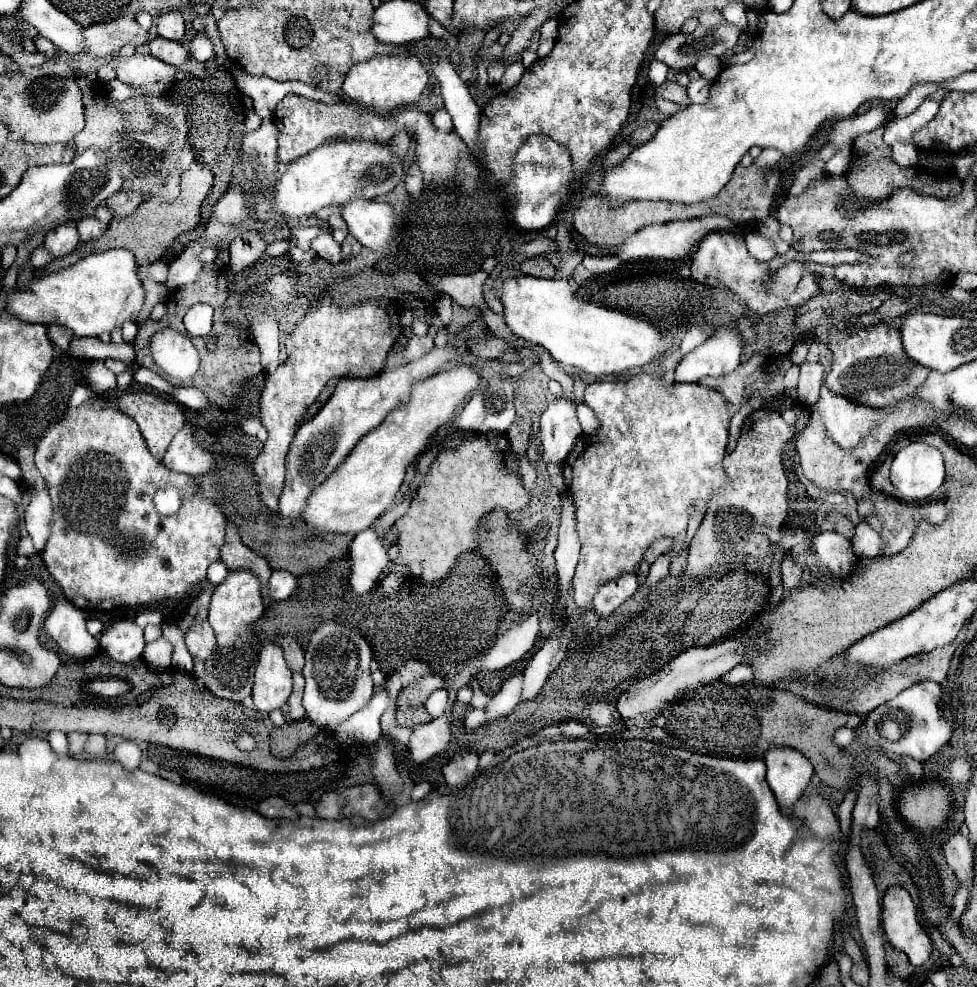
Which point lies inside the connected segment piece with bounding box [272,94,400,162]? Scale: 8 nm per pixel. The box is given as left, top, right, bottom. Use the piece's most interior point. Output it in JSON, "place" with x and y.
{"place":[304,124]}

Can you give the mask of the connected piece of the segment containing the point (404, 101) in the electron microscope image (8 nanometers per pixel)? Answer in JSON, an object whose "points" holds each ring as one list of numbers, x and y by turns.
{"points":[[398,50,392,54,380,54,370,58,368,62,360,62,352,66,344,78,342,90,348,98,352,98,356,104,374,108,378,112,390,112,400,106,408,106,416,102,422,94,422,90,428,84,428,72,422,66,422,62,408,50]]}

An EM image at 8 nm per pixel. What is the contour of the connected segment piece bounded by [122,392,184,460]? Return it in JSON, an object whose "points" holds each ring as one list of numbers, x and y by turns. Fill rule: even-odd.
{"points":[[140,392,128,394,130,400,122,404,122,412,138,422,138,428,154,458,162,460,174,434,184,426,184,414,176,402,156,394]]}

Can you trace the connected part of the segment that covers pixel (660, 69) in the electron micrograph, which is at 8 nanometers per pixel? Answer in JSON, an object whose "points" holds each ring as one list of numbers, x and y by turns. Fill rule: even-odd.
{"points":[[654,60,654,62,650,64,648,76,650,76,650,82,652,82,654,86,660,86,660,84,664,84,666,78,668,78,668,68,666,68,662,62]]}

